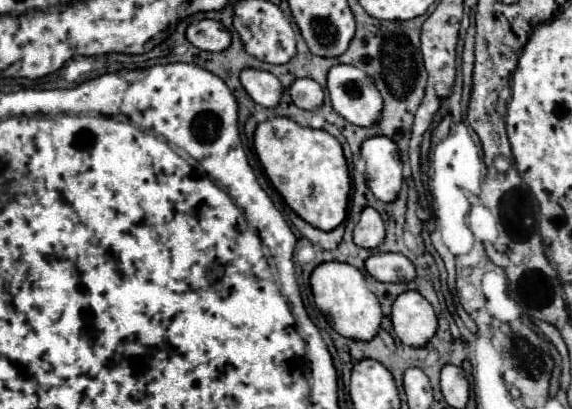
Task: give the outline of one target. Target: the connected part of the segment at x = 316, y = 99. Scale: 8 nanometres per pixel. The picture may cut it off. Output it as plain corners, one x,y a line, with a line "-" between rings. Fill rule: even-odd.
297,78
289,86
289,96
295,102
295,106
305,110
315,110
323,102
323,88
311,78

